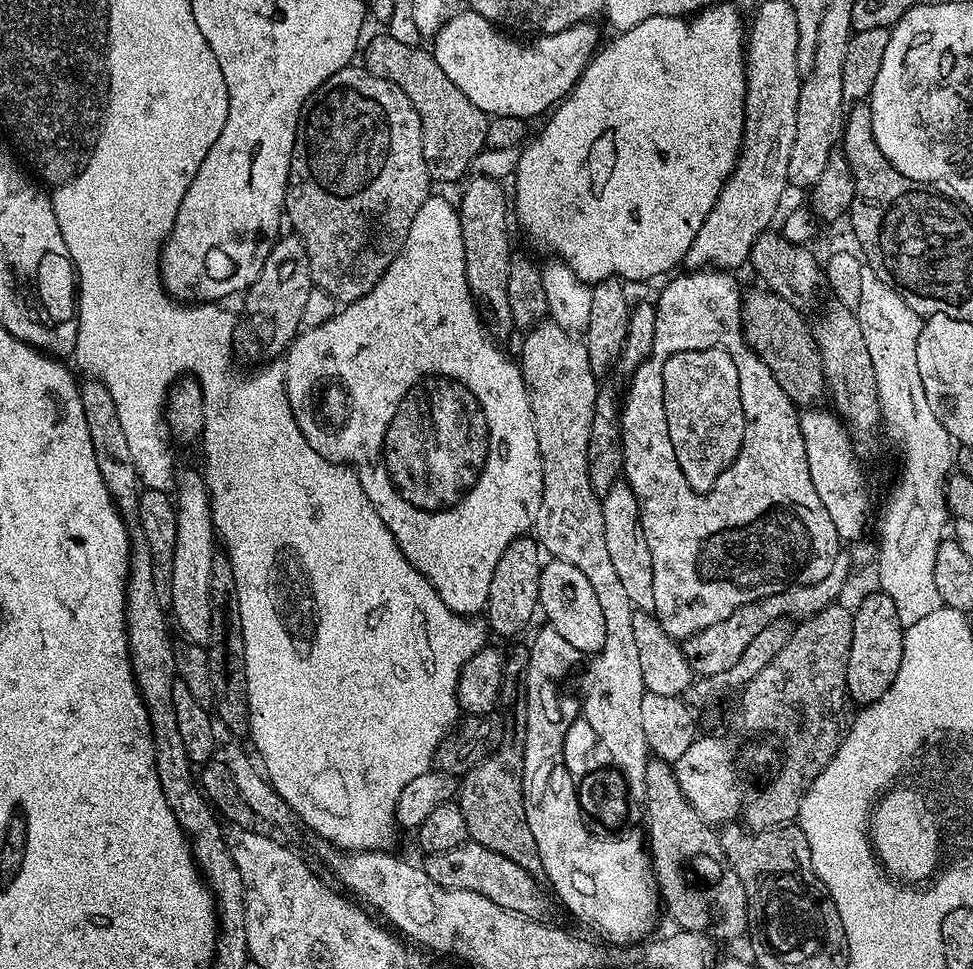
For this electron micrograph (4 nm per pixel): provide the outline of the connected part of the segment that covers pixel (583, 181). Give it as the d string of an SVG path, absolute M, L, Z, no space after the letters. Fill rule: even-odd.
M716 2L712 7L703 8L691 18L683 16L646 18L646 22L638 22L638 26L613 37L608 45L605 43L593 55L592 60L584 68L584 73L580 75L580 81L572 87L571 92L555 105L554 111L543 121L544 129L523 145L522 151L516 157L514 173L515 223L516 220L520 223L521 230L534 243L549 248L552 254L570 265L576 277L589 286L612 277L629 282L628 280L648 280L651 276L662 275L663 272L671 273L673 271L671 268L675 264L679 265L683 261L686 250L690 250L690 242L694 242L694 234L702 230L702 222L706 222L706 214L710 214L722 186L734 170L736 160L740 156L740 143L744 137L746 24L745 21L740 21L740 12L734 5Z

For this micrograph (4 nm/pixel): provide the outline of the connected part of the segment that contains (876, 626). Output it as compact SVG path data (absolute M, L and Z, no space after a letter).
M873 590L869 596L861 598L860 605L855 605L852 621L854 622L854 634L850 638L850 658L846 662L848 694L853 705L867 706L878 702L878 698L882 698L882 694L890 690L894 678L898 678L898 666L902 666L905 625L900 623L898 610L892 599L879 590Z

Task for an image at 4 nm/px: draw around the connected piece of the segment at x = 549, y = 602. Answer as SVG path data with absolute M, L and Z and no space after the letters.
M549 559L540 569L540 602L538 605L547 623L574 650L582 654L595 654L600 651L602 642L606 638L606 621L602 618L602 610L598 606L598 597L590 586L586 574L578 570L578 566L570 566L565 560Z

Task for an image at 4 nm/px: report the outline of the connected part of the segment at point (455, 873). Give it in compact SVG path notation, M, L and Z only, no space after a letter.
M466 842L460 848L438 852L429 855L427 859L428 861L423 861L422 867L440 886L477 891L490 898L491 902L524 916L540 918L548 908L548 896L540 889L539 882L531 876L533 873L486 846Z

